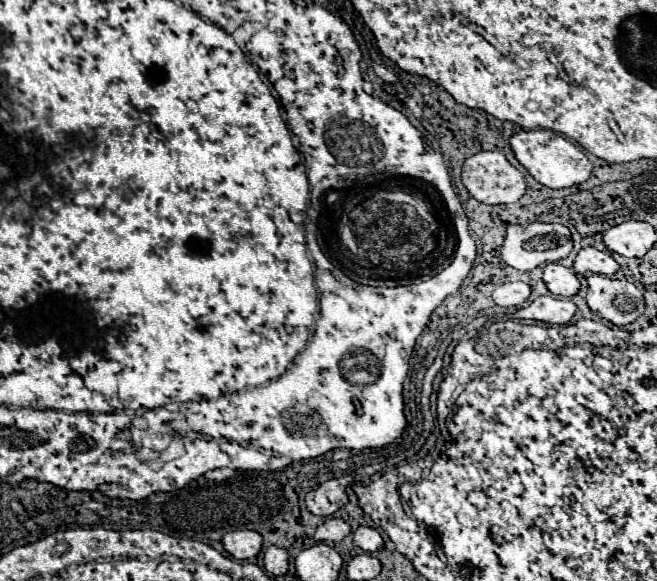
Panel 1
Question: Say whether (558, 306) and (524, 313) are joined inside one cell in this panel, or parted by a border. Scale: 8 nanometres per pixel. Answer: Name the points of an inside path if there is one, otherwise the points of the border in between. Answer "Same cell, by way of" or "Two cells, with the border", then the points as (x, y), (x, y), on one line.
Same cell, by way of (538, 312)

